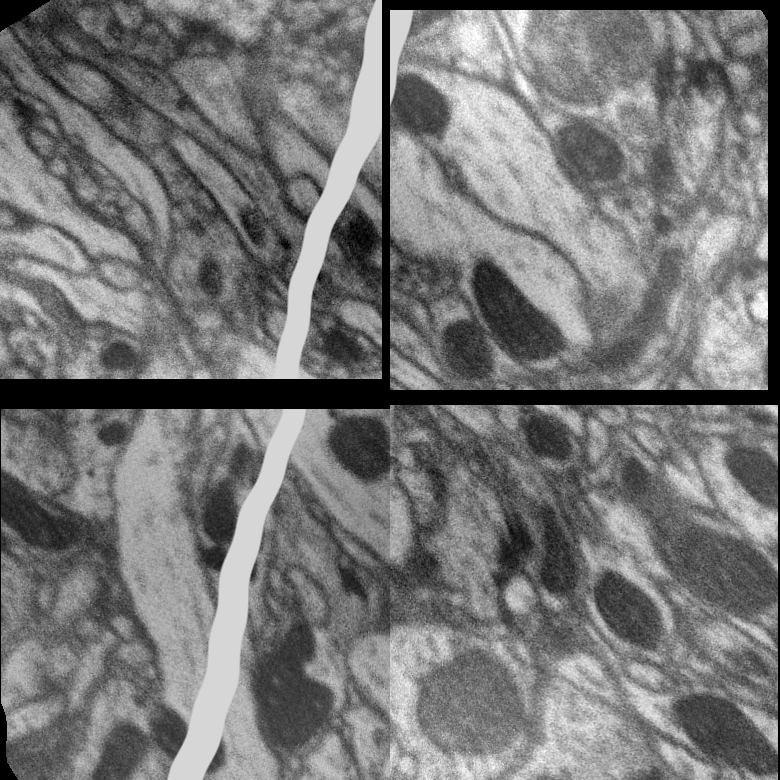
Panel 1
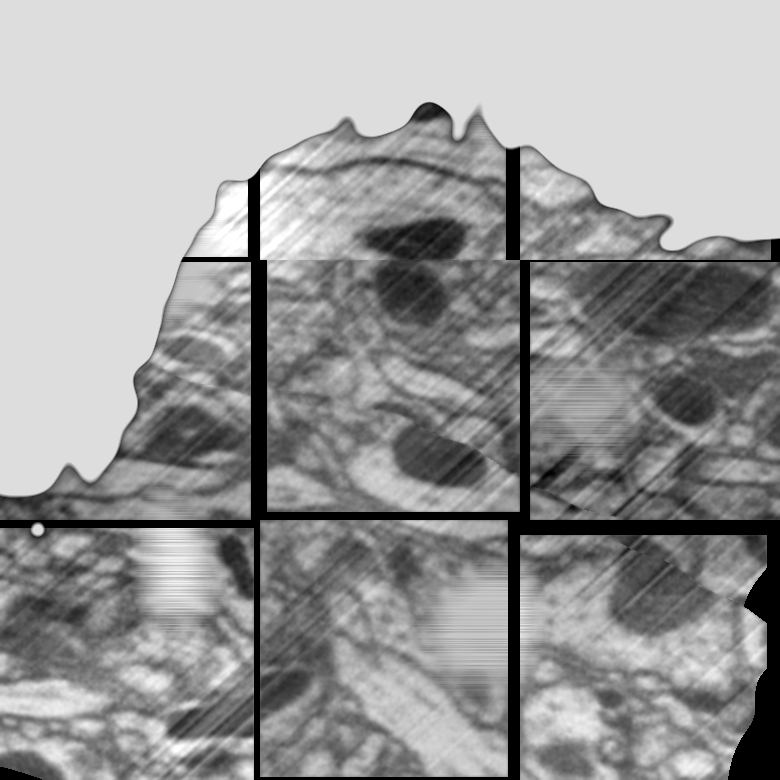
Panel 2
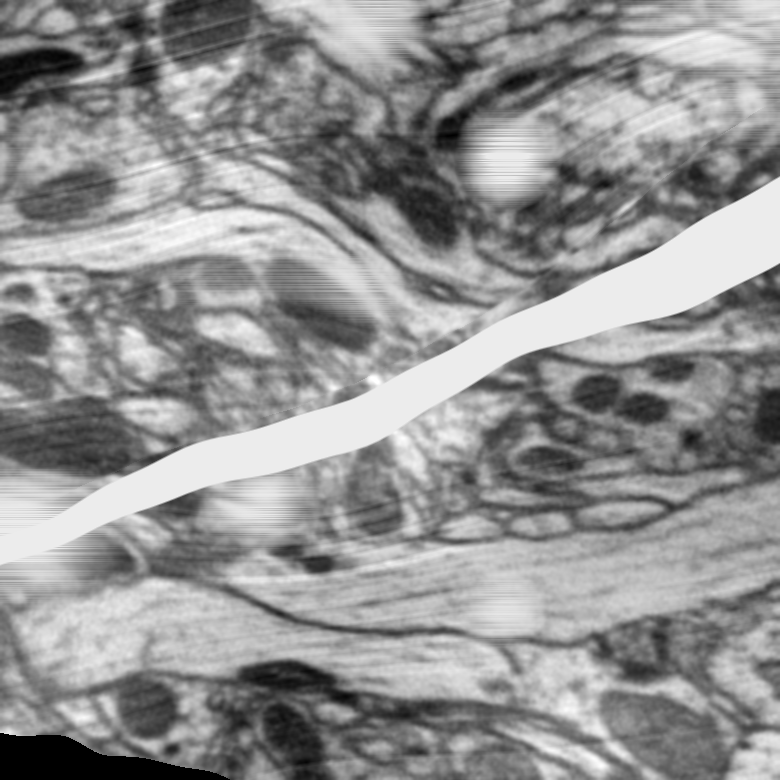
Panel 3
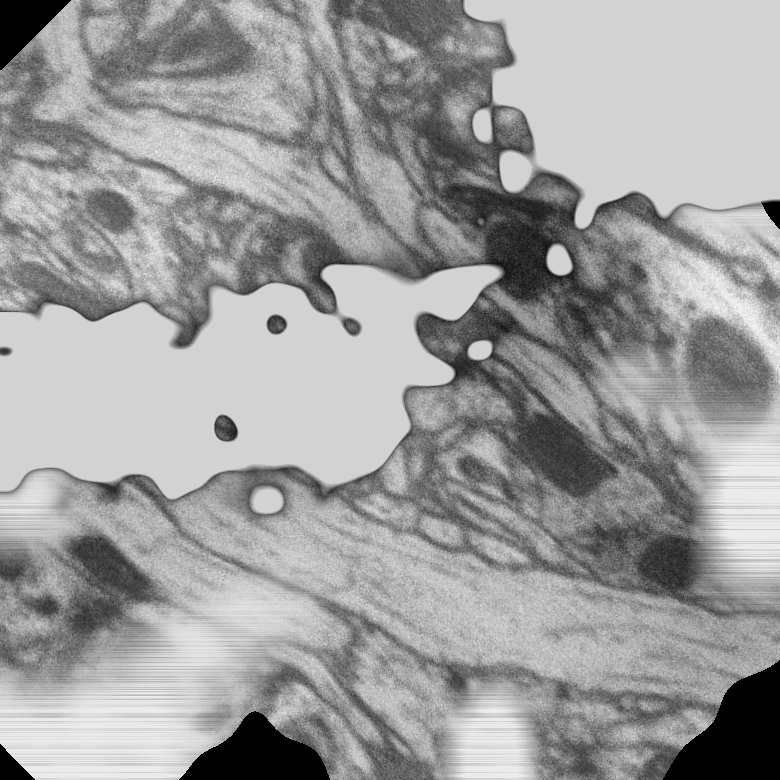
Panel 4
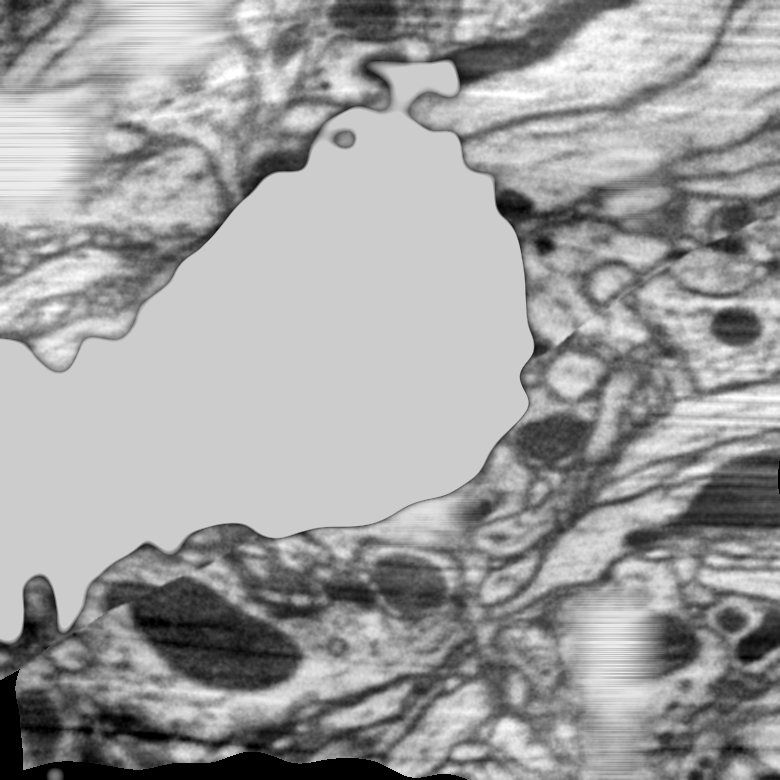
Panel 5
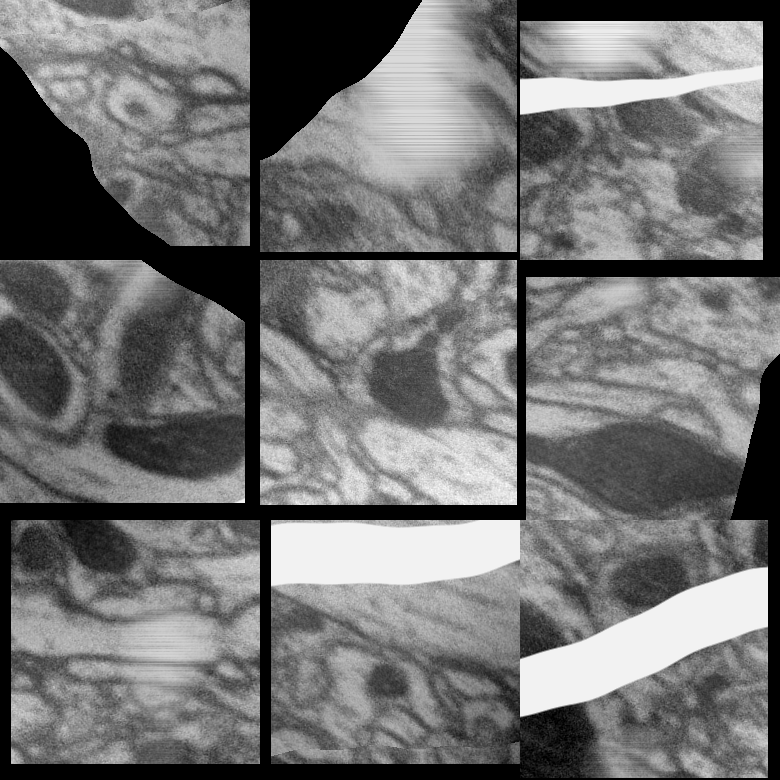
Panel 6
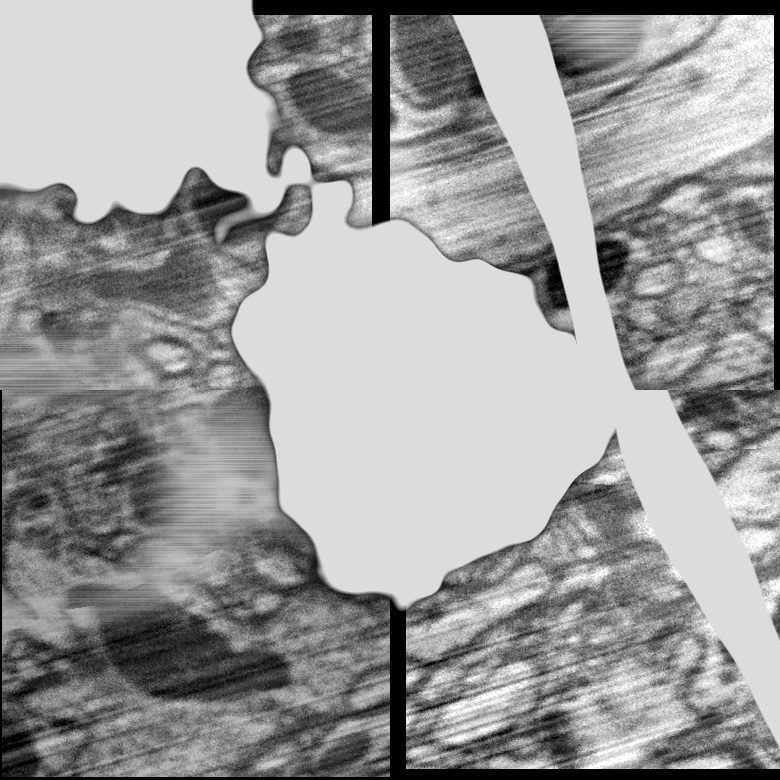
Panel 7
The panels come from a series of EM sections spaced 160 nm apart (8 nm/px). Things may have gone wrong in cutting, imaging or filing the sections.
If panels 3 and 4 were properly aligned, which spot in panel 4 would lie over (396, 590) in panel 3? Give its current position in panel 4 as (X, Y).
(305, 542)

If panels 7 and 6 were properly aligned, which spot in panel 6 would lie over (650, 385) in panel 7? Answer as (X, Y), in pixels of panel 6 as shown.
(610, 306)

